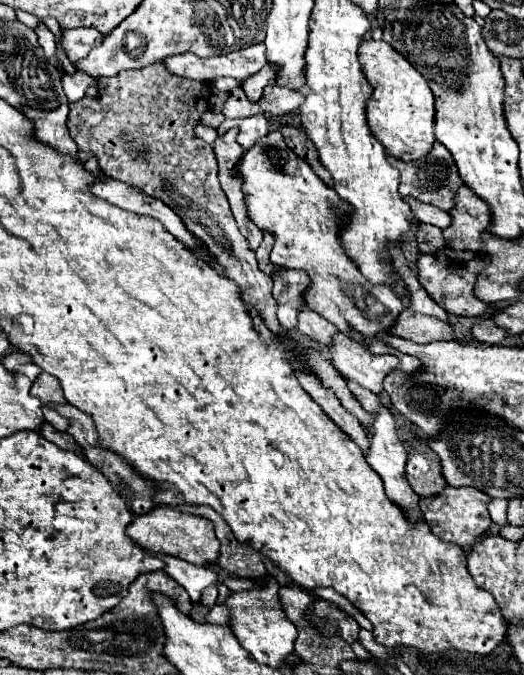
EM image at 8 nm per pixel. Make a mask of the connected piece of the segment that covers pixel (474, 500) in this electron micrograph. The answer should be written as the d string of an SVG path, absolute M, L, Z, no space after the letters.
M447 486L437 496L421 498L419 506L425 514L425 522L429 524L431 532L437 538L441 538L443 542L459 544L459 546L471 546L491 526L491 518L489 518L489 512L487 512L487 502L489 502L489 496L481 490L477 490L477 488L471 488L471 486L451 488L451 486Z

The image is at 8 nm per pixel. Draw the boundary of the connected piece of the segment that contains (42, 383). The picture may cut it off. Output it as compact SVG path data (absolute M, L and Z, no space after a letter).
M39 374L37 380L31 386L31 394L37 396L43 404L57 404L63 406L63 394L61 394L61 386L57 382L57 378L53 378L51 374Z

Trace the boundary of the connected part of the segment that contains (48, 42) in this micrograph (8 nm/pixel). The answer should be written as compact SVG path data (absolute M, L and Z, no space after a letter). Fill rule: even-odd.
M41 24L35 32L39 34L39 44L43 46L45 56L47 56L47 58L53 58L53 56L55 56L55 50L57 50L57 48L55 48L55 36L53 36L53 32L49 32L45 24Z

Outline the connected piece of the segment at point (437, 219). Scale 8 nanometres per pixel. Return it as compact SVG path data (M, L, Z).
M407 196L405 202L411 206L415 218L417 218L419 222L423 222L423 224L433 224L433 226L437 226L437 228L447 228L447 226L451 224L451 216L449 216L447 212L439 210L437 206L419 202L419 200L411 198L411 196Z

